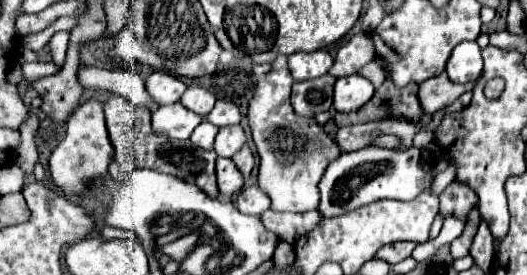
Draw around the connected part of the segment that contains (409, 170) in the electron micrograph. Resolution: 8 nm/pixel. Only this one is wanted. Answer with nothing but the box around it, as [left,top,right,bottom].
[318,146,448,218]

